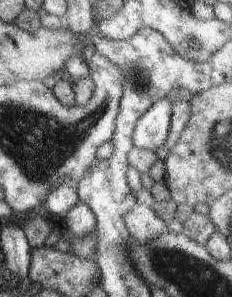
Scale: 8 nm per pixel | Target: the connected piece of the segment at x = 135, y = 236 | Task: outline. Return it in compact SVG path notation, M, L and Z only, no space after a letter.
M134 203L123 214L123 221L131 238L139 243L150 242L160 233L170 232L154 211L140 203Z

